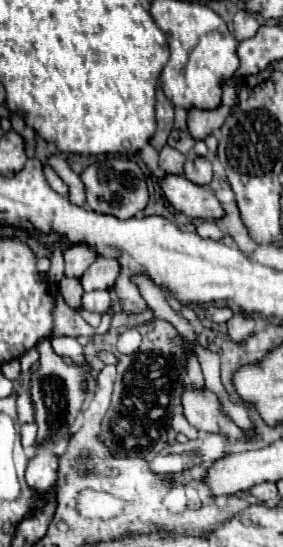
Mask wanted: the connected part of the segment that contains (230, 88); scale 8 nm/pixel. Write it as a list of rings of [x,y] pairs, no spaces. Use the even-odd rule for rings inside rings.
[[[226,81],[224,95],[222,95],[222,105],[212,111],[200,111],[200,109],[190,109],[188,113],[188,131],[194,139],[204,139],[206,135],[214,133],[224,125],[228,113],[232,113],[232,105],[236,105],[236,83]]]

